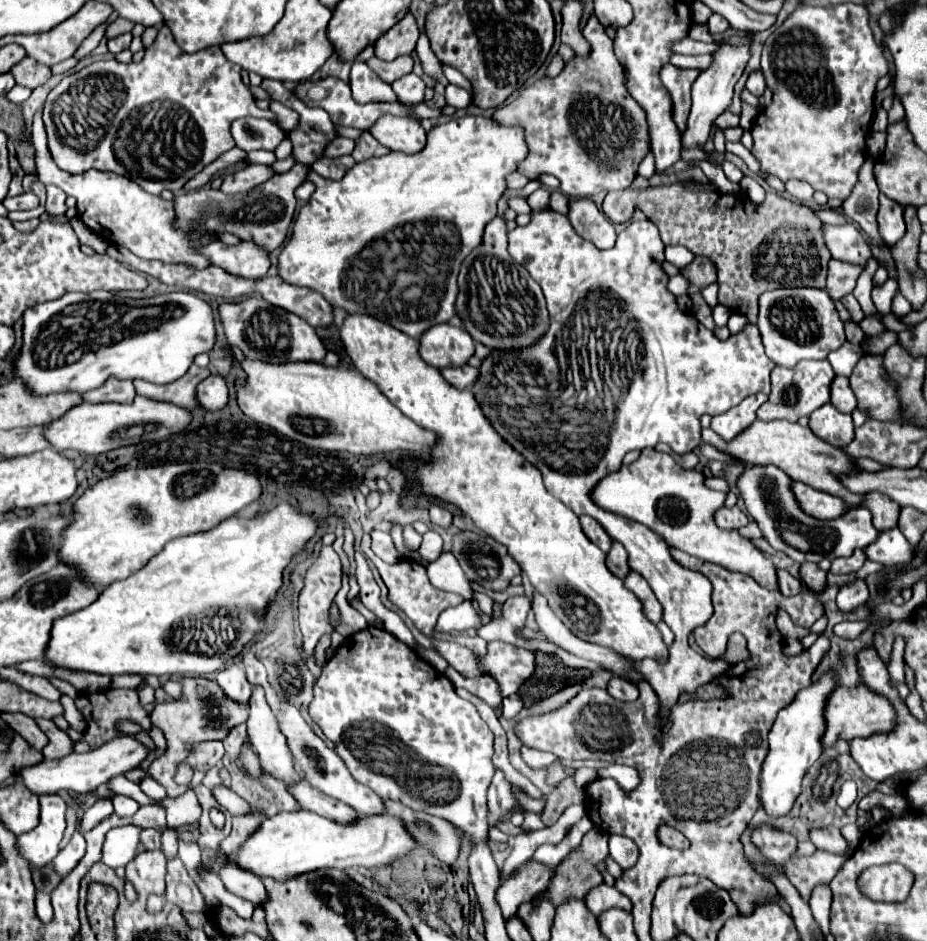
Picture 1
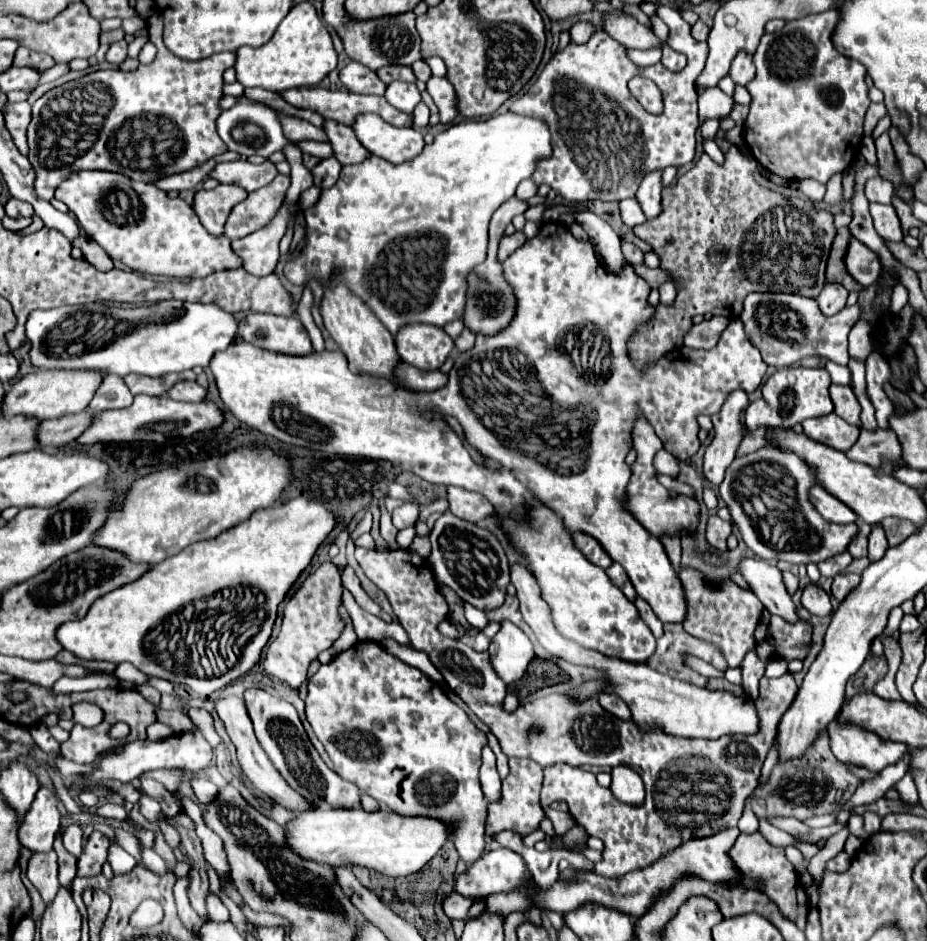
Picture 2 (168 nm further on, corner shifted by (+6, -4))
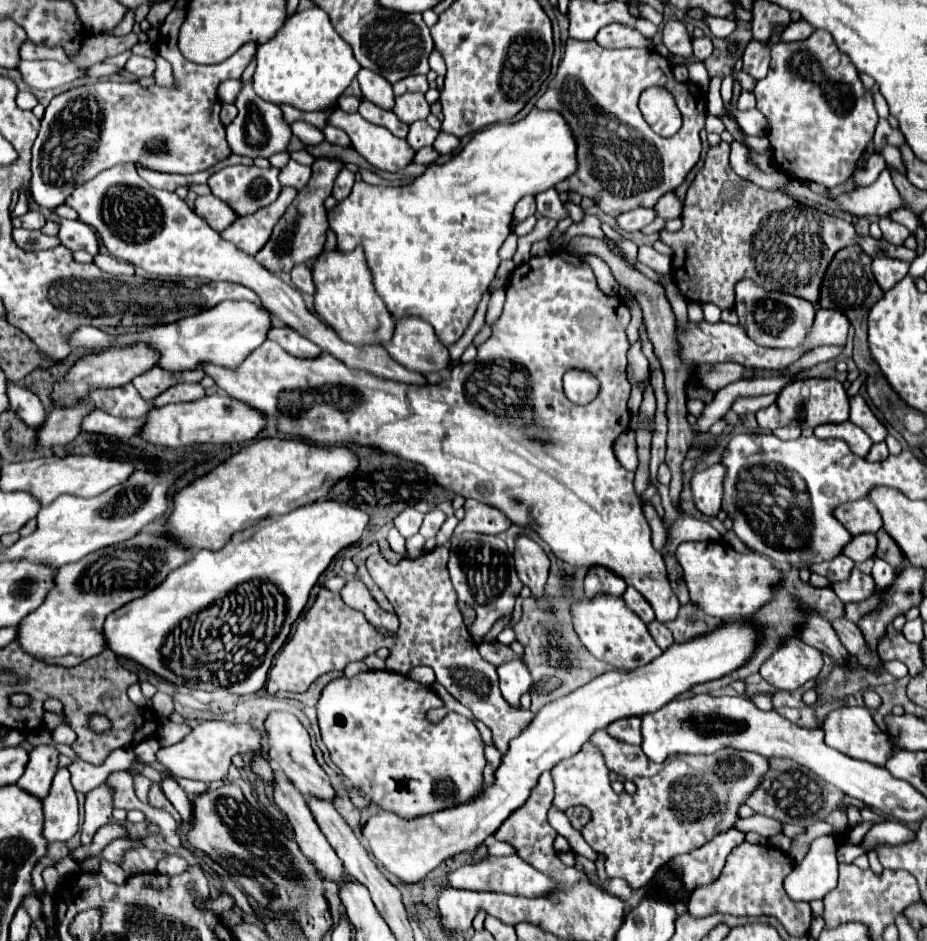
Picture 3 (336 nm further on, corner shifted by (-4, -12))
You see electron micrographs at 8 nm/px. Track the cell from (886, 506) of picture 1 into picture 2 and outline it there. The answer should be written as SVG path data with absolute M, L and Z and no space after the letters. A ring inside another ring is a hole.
M873 526L871 534L869 534L869 552L867 558L869 562L877 562L877 558L881 558L887 550L887 538L881 526Z

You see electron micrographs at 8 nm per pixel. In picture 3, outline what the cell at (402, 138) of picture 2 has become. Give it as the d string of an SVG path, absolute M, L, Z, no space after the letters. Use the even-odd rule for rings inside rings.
M335 108L329 116L329 124L345 130L353 148L375 168L397 172L413 162L415 150L407 140L395 138L387 128L371 124L359 114L347 114L341 108Z

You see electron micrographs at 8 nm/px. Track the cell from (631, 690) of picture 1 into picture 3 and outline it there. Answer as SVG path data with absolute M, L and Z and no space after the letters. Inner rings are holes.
M629 716L607 726L607 732L627 744L641 744L641 718Z

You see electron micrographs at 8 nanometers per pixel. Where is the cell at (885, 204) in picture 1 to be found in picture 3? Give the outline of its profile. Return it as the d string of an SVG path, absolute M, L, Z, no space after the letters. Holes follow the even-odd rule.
M887 216L879 218L879 226L881 226L881 230L883 230L883 238L885 238L887 242L891 242L891 244L901 246L901 244L905 242L905 238L909 236L909 230L907 230L903 224L893 222L893 220L887 218Z

